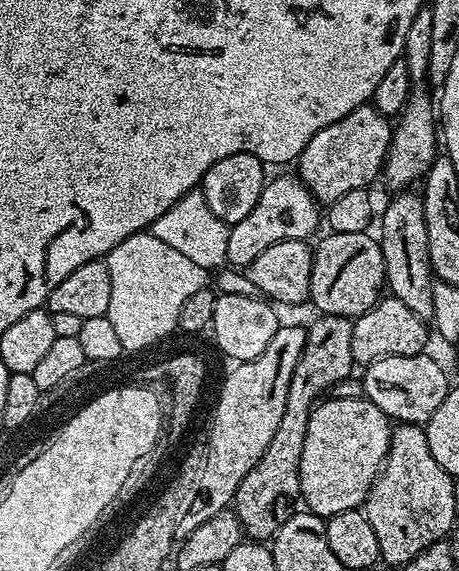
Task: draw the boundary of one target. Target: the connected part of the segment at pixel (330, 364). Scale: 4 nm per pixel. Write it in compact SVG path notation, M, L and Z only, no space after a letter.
M318 315L315 318L306 329L304 351L290 380L280 427L276 427L276 435L272 435L272 443L268 443L264 455L260 455L256 467L252 467L252 471L240 479L240 487L236 487L232 511L242 524L243 534L254 543L269 542L279 527L296 512L297 505L294 504L299 504L302 495L300 459L304 455L304 435L308 435L310 412L319 404L322 392L326 393L356 369L352 355L353 320L336 315Z

